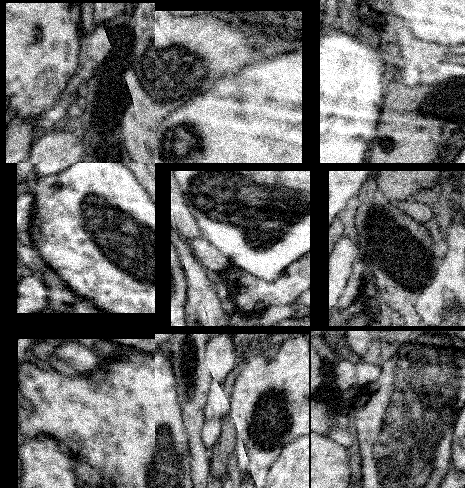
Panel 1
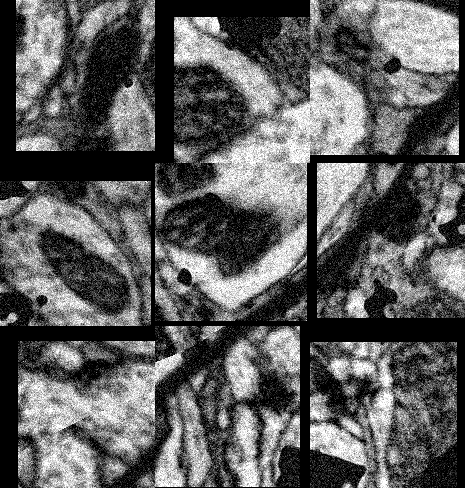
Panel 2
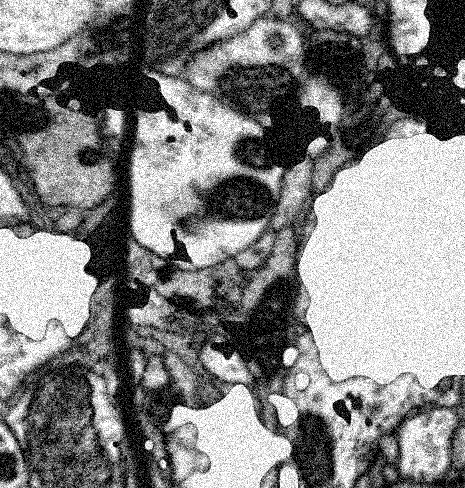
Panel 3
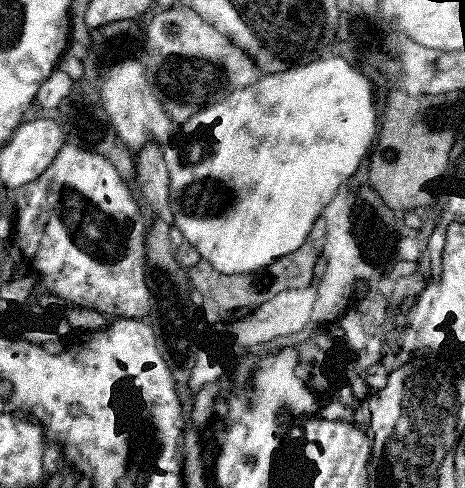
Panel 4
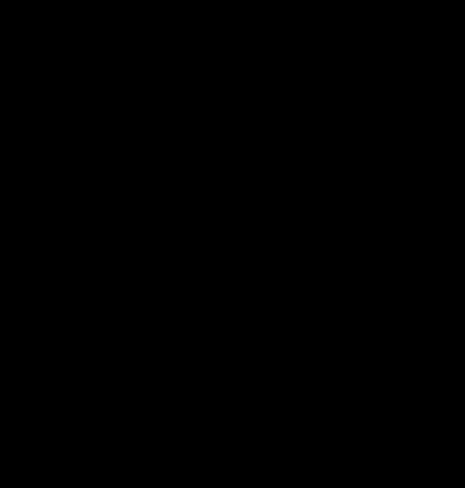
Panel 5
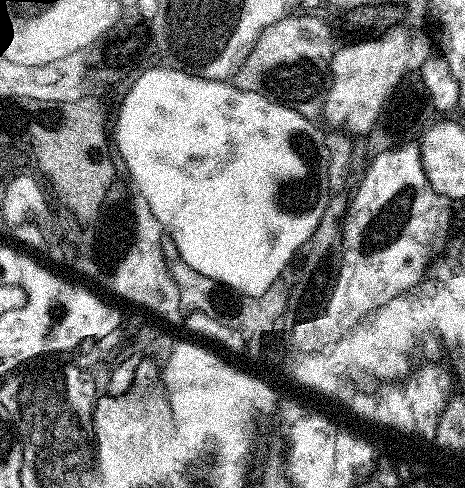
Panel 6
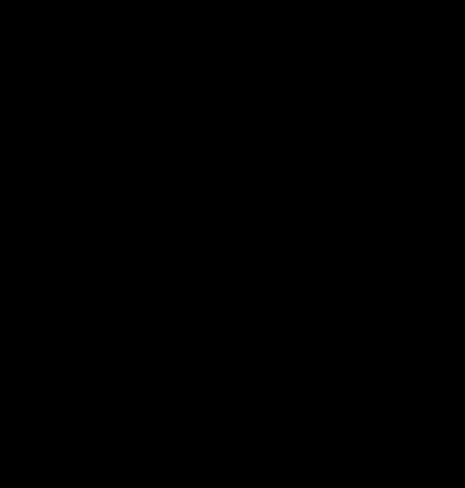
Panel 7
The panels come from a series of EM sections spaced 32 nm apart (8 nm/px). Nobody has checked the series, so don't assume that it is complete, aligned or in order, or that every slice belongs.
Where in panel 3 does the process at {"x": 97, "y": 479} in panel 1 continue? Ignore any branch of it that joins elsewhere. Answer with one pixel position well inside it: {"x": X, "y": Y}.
{"x": 388, "y": 445}

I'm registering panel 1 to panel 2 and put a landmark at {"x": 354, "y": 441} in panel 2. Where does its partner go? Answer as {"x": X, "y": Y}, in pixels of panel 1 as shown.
{"x": 338, "y": 445}

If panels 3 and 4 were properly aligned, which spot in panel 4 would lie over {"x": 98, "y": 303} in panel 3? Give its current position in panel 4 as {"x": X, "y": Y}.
{"x": 391, "y": 303}

